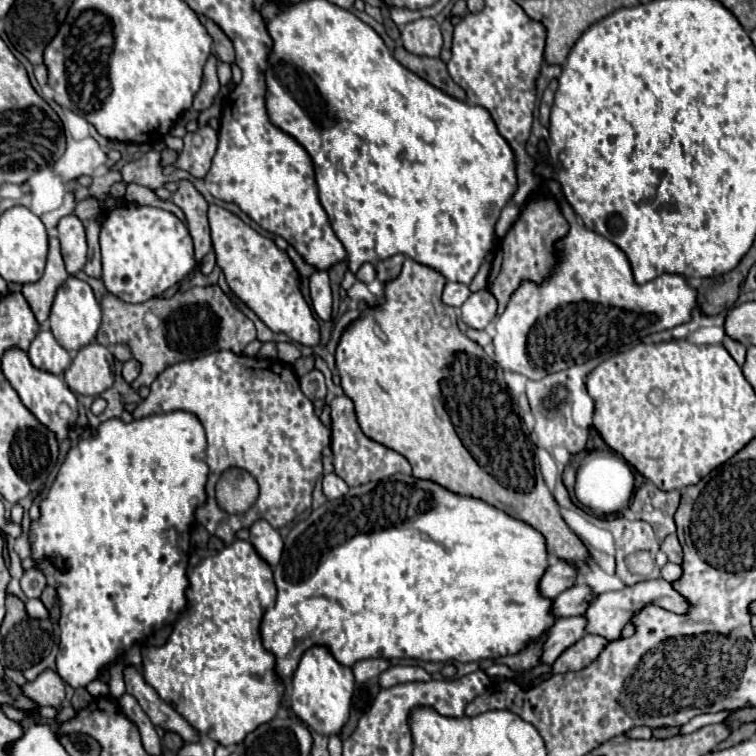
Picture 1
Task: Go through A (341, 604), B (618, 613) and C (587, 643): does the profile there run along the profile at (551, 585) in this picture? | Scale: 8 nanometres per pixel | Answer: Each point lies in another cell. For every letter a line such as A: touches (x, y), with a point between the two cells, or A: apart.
A: touches (542, 577)
B: apart
C: apart

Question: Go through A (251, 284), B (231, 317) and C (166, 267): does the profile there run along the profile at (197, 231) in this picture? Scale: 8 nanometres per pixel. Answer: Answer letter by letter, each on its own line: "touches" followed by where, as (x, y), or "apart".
A: touches (209, 227)
B: apart
C: touches (192, 242)

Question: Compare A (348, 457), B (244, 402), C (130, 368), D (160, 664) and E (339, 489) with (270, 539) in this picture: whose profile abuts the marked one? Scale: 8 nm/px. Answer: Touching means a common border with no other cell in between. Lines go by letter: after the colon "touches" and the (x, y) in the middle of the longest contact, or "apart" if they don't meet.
A: apart
B: touches (266, 522)
C: apart
D: touches (258, 554)
E: apart

